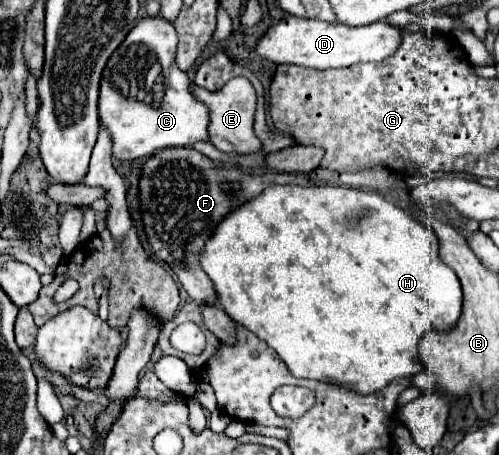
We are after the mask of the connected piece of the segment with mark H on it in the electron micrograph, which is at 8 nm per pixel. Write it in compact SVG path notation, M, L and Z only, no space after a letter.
M329 185L267 187L267 191L257 195L253 203L245 203L245 207L239 207L233 215L229 215L229 219L221 221L221 227L217 227L217 231L209 237L209 243L205 245L205 251L201 253L201 267L209 275L209 279L215 283L215 291L219 295L219 303L223 311L235 323L243 325L247 331L255 333L269 347L273 347L293 377L341 385L357 395L375 393L397 377L421 373L421 365L415 359L417 359L417 351L419 351L419 343L423 335L427 331L449 331L461 315L461 285L459 285L455 271L449 269L439 259L439 239L435 231L375 191L363 191L363 189L353 189L353 187L329 187Z

